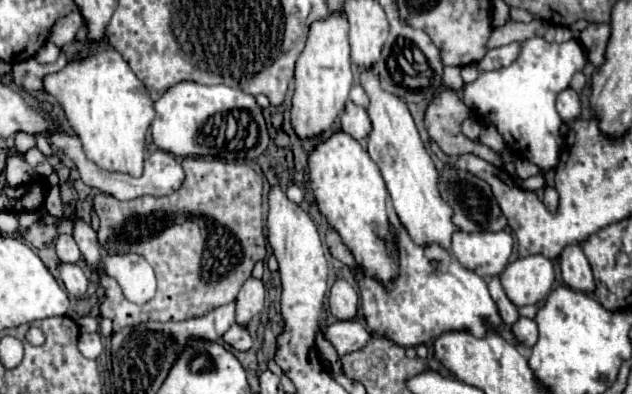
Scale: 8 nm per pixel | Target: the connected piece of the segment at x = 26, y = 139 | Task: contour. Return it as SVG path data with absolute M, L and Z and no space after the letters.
M22 132L16 134L16 150L18 150L20 154L28 152L28 150L34 148L34 146L36 146L36 138L34 138L34 136L30 136L30 134L22 134Z

